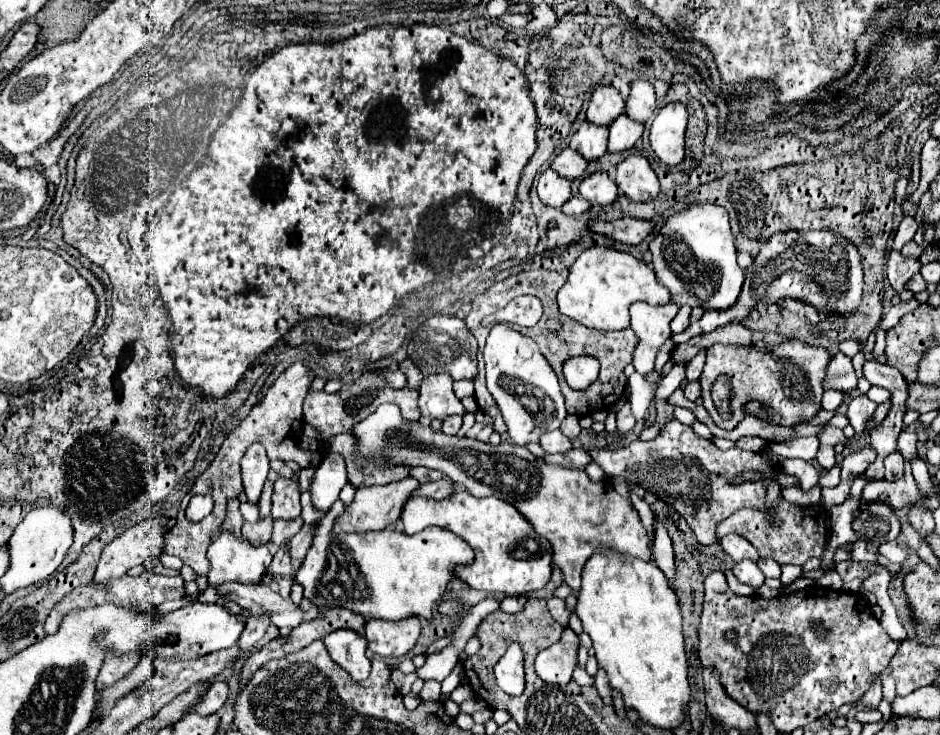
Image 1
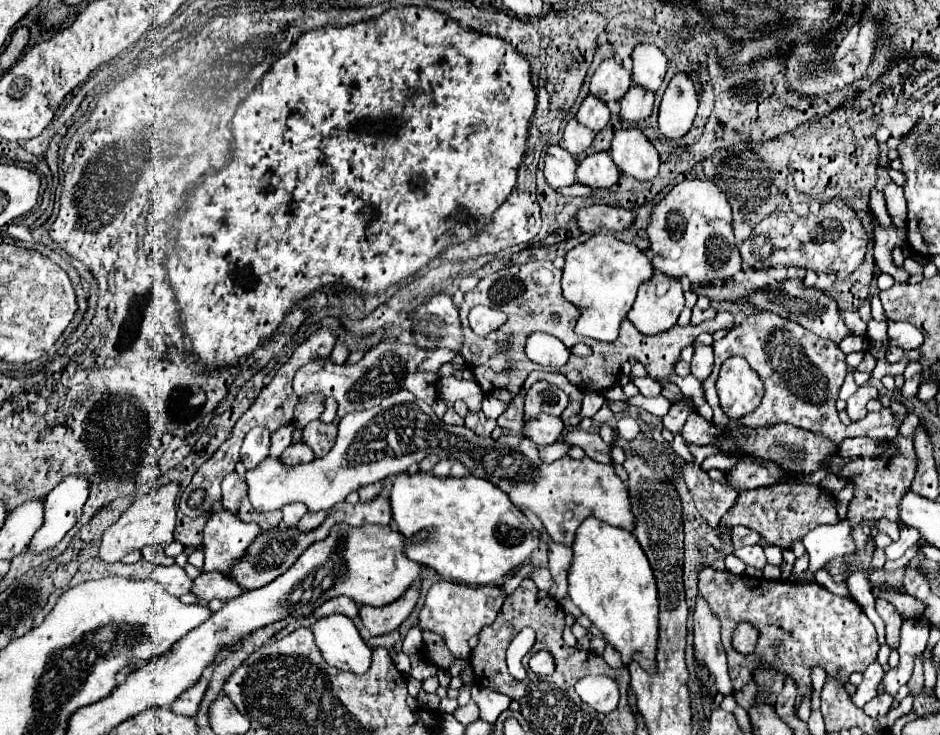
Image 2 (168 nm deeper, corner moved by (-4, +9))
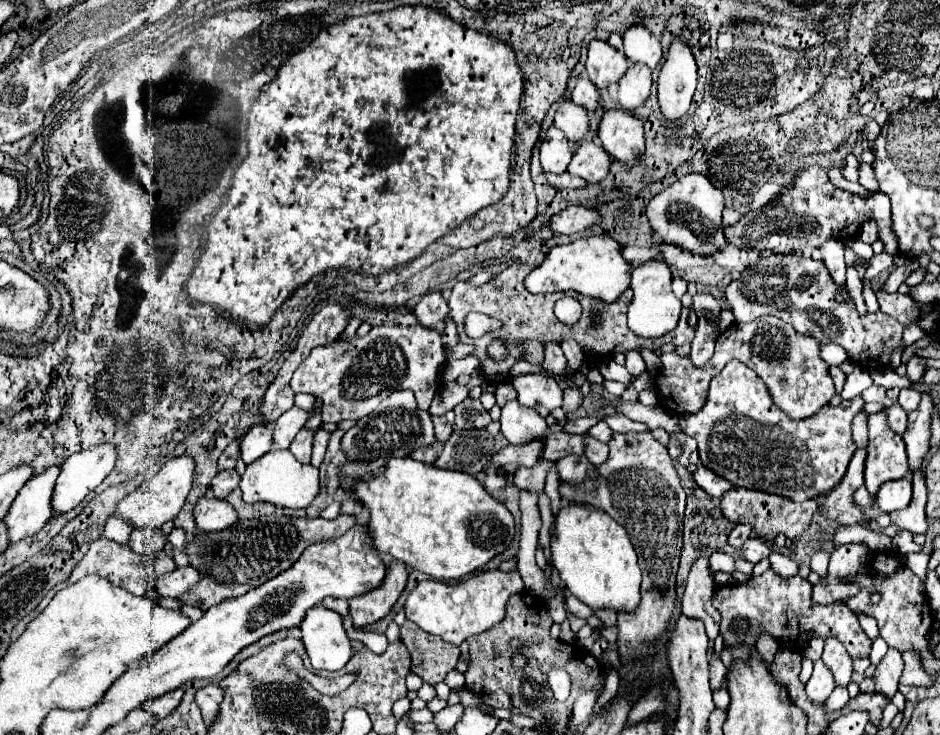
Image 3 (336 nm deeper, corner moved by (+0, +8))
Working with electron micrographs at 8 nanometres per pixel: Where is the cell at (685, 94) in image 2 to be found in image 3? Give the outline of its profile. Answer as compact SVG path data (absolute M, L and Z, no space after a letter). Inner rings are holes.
M672 40L658 76L658 102L668 120L680 120L696 90L696 62L682 40Z

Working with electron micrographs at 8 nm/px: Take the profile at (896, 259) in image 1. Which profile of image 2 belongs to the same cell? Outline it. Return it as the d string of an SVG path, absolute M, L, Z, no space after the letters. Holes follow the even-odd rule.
M876 183L870 194L870 205L872 207L873 214L878 219L880 225L884 228L894 226L887 212L884 195L882 192L886 185L888 184Z

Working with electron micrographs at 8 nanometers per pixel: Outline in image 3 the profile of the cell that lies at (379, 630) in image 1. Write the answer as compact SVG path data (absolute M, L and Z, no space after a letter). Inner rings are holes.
M390 560L386 562L386 570L388 572L378 588L350 600L350 616L356 628L364 628L384 618L392 610L398 596L402 594L408 580L406 566L398 560Z

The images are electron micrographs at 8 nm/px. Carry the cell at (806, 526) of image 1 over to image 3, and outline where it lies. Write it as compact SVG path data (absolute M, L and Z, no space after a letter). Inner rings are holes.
M730 488L724 496L722 496L722 504L720 504L724 516L734 522L734 524L752 524L756 534L770 542L774 540L780 532L786 534L790 540L800 536L808 524L810 524L810 518L814 516L814 512L818 510L818 504L816 504L816 498L812 500L806 500L806 502L790 502L790 500L784 500L780 496L768 496L766 492L752 492L752 490L744 490L744 488Z

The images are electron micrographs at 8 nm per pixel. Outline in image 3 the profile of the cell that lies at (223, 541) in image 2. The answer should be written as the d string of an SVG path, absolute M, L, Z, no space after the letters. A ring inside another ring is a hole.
M198 498L196 508L194 508L194 518L200 530L204 532L216 532L216 530L224 530L230 528L238 516L236 510L220 498Z

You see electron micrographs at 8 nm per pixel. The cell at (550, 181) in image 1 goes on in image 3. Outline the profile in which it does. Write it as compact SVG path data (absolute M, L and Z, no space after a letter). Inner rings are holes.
M554 124L548 128L542 144L540 144L540 162L544 172L562 174L566 172L566 166L572 160L572 148L568 144L568 138L562 130L558 130Z

